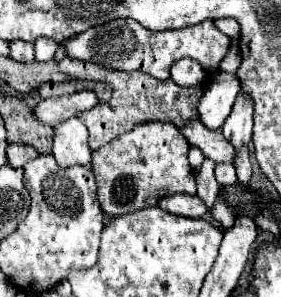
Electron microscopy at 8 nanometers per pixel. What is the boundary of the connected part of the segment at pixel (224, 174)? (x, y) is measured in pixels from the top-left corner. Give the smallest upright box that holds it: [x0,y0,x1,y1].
[214,163,237,187]

